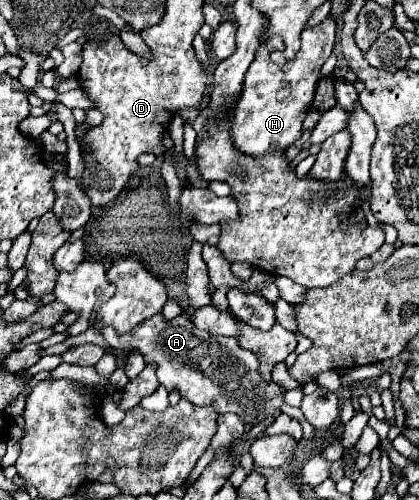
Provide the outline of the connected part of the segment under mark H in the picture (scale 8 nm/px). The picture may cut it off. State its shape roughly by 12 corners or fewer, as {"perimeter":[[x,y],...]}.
{"perimeter":[[326,17],[278,67],[266,39],[234,109],[234,145],[252,157],[286,151],[314,109],[336,105],[320,67],[336,41]]}

